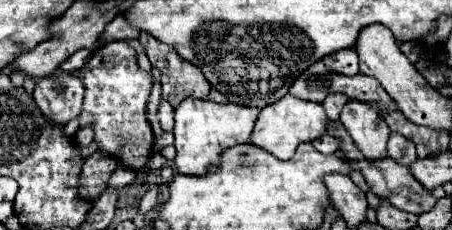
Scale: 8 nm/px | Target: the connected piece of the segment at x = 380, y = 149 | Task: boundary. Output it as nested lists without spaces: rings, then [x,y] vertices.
[[[351,100],[341,110],[341,122],[369,160],[387,152],[387,138],[391,130],[385,124],[385,112]]]

